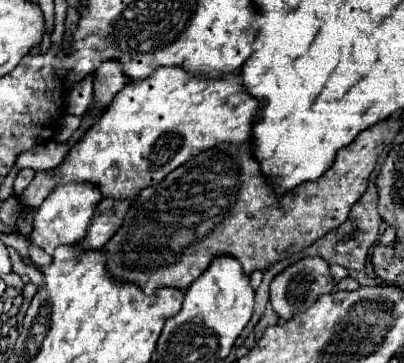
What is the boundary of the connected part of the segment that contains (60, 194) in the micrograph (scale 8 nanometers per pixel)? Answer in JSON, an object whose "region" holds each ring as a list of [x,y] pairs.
{"region":[[[59,183],[53,187],[49,197],[37,209],[31,239],[35,245],[53,255],[55,247],[65,243],[75,243],[85,237],[93,215],[97,213],[97,205],[103,199],[101,191],[93,183]]]}

